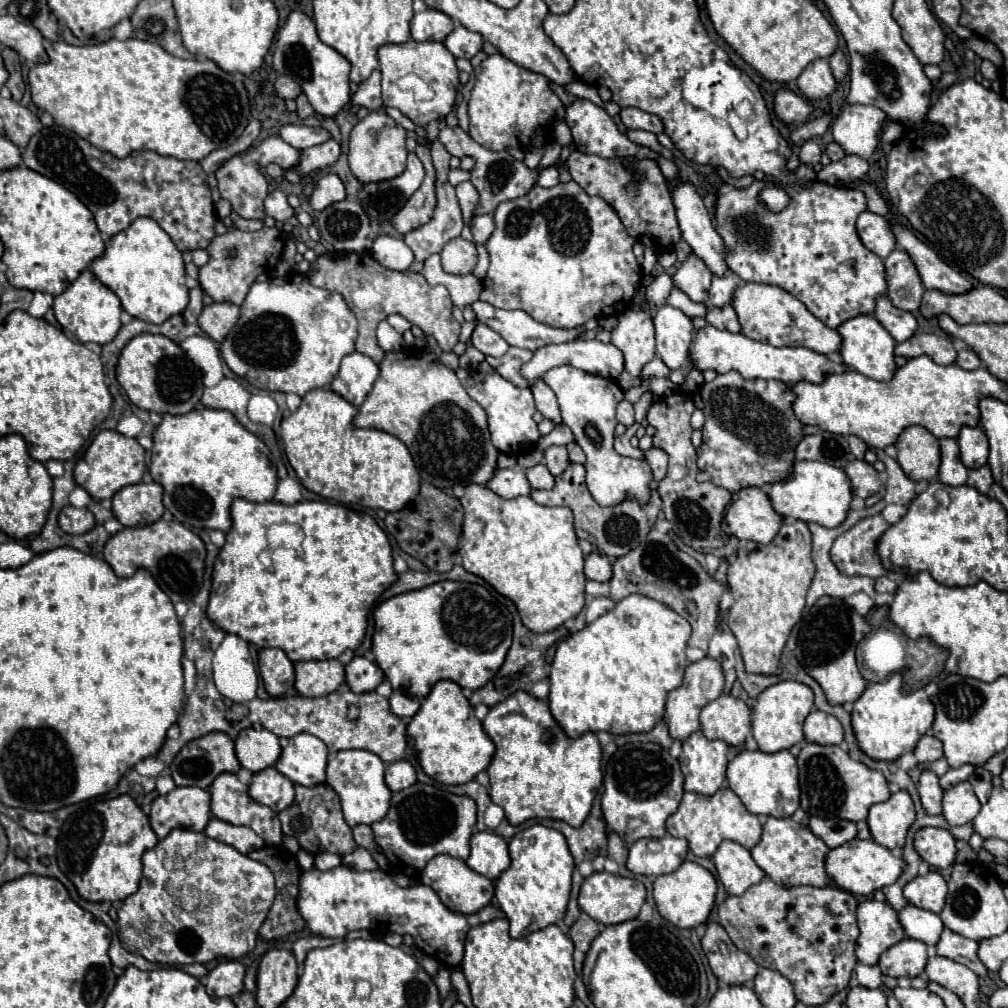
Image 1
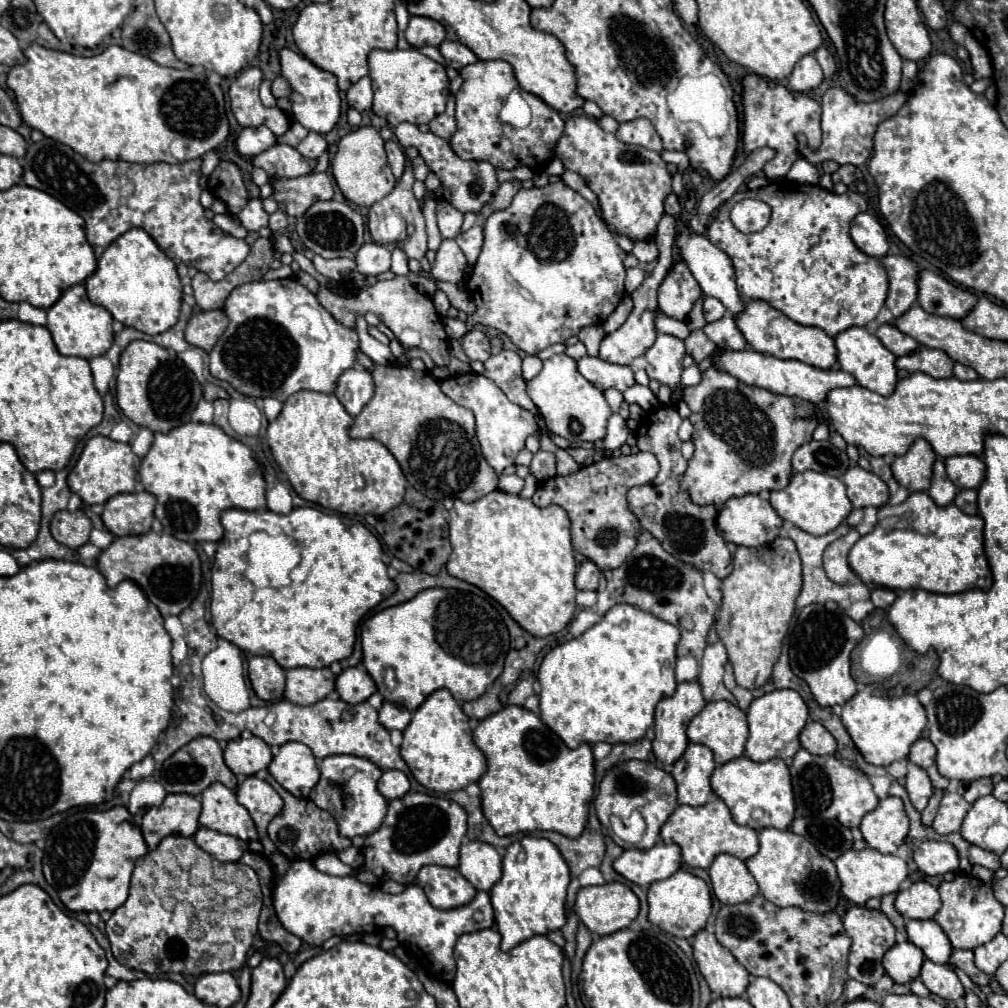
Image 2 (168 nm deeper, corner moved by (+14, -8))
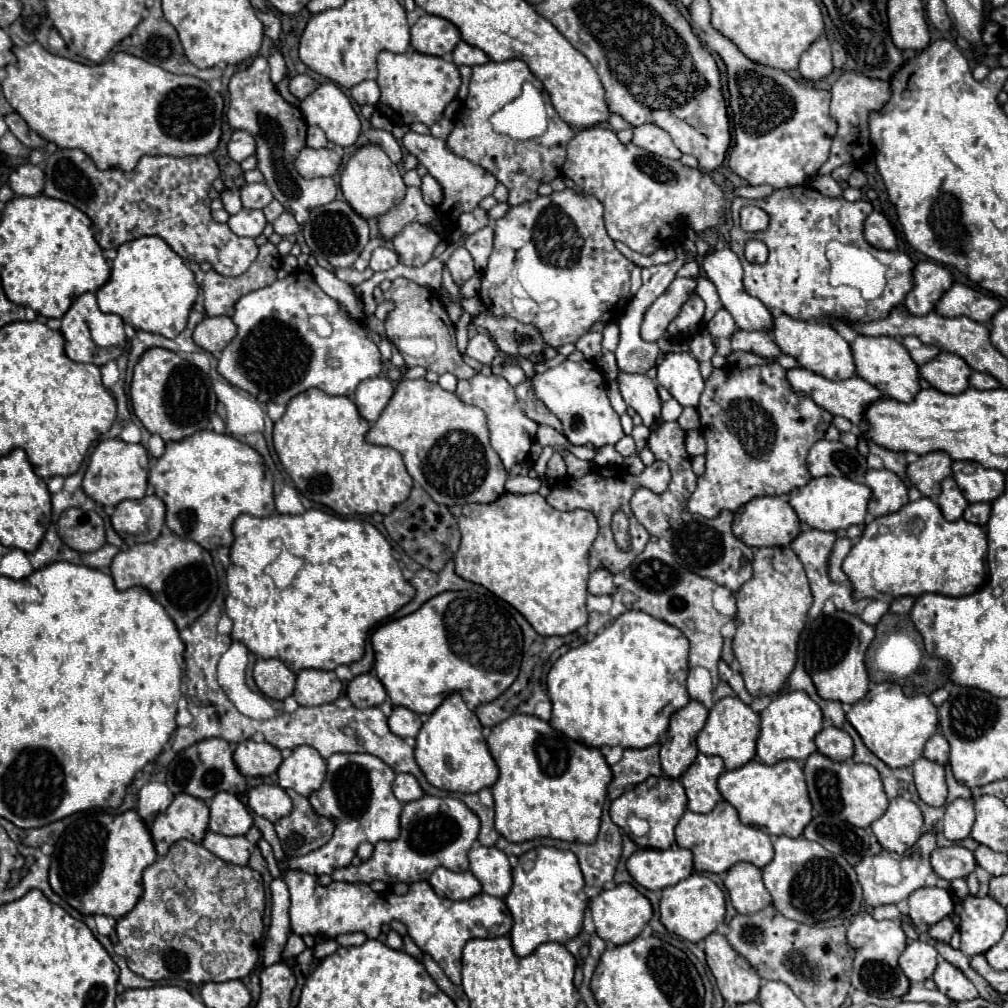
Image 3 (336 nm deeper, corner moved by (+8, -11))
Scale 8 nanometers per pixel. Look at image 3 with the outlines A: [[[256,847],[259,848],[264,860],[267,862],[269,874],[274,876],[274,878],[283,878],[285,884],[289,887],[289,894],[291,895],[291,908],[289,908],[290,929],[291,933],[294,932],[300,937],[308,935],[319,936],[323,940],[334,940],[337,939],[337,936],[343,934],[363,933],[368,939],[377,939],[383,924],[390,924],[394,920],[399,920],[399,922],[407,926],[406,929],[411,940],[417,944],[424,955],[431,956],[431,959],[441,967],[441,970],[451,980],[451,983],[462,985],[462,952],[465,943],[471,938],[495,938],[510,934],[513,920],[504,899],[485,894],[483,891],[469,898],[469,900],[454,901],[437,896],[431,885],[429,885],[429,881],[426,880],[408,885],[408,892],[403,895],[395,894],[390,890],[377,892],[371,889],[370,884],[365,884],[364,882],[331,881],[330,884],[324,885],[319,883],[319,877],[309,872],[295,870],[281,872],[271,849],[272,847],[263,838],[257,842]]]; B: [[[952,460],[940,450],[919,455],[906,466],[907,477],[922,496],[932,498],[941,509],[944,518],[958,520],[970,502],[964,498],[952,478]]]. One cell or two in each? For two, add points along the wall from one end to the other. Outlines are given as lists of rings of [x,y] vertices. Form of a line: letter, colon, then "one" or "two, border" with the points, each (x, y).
A: one
B: two, border (951, 475), (949, 474), (940, 483), (940, 491), (935, 500)

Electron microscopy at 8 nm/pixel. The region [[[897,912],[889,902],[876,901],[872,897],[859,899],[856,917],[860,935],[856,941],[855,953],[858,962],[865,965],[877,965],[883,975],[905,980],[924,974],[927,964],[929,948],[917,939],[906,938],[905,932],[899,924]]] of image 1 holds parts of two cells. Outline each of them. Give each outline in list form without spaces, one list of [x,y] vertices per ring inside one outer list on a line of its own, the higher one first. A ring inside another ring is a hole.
[[[872,897],[859,899],[856,917],[860,935],[855,947],[858,962],[875,965],[884,951],[906,939],[897,912],[889,902]]]
[[[906,938],[884,951],[876,964],[883,975],[905,980],[924,974],[929,948],[917,939]]]

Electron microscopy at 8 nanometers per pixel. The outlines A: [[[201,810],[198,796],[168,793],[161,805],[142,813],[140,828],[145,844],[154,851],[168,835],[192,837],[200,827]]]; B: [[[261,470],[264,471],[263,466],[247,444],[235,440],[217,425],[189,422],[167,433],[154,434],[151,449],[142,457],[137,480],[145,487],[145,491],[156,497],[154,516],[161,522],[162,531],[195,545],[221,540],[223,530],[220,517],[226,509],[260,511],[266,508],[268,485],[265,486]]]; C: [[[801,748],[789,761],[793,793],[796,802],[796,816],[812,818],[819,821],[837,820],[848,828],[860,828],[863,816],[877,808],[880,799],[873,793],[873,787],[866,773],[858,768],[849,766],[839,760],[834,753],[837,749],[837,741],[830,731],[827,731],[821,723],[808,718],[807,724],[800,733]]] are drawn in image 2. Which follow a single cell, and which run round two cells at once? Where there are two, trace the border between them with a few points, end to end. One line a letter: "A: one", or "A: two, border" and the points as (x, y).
A: one
B: one
C: two, border (801, 748), (804, 747), (817, 755), (833, 755)

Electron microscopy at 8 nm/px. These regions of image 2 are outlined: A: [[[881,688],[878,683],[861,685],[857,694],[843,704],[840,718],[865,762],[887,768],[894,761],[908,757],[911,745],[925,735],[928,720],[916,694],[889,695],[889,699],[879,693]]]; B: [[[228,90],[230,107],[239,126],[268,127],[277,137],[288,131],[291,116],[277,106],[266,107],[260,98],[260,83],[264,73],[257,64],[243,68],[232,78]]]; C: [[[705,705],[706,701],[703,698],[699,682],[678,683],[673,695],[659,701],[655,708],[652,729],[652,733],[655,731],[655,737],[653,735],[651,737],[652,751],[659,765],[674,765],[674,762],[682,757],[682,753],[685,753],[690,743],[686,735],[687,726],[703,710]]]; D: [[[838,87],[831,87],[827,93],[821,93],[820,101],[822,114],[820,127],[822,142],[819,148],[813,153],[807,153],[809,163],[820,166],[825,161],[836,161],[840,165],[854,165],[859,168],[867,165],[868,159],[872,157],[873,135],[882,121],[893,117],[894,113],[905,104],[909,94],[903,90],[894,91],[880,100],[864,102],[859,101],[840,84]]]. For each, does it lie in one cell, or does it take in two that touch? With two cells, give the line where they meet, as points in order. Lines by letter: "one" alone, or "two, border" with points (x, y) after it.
A: one
B: one
C: one
D: one

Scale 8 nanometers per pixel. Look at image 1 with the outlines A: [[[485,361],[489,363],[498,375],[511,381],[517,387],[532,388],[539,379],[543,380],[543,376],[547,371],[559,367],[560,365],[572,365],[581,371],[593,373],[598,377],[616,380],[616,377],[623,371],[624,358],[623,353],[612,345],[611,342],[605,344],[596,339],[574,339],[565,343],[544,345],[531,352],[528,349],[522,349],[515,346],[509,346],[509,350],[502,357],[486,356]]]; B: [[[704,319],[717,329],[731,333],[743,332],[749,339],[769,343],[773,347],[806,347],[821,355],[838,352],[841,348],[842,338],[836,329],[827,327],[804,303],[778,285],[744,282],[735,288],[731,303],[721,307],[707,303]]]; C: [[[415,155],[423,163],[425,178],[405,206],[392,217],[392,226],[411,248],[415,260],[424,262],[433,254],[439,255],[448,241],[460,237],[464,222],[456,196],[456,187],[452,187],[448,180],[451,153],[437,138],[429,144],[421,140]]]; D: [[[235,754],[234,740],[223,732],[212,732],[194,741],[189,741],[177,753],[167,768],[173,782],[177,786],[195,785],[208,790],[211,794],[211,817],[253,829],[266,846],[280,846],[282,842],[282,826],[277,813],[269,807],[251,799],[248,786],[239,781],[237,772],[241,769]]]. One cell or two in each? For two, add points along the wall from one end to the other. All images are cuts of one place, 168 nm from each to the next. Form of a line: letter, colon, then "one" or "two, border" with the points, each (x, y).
A: two, border (533, 352), (530, 358), (519, 368), (519, 373), (527, 381), (528, 386)
B: two, border (731, 303), (730, 305), (736, 314), (741, 331)
C: two, border (429, 144), (436, 177), (434, 187), (437, 203), (426, 223), (407, 231), (402, 236)
D: two, border (236, 774), (228, 771), (221, 772), (212, 781), (208, 789)

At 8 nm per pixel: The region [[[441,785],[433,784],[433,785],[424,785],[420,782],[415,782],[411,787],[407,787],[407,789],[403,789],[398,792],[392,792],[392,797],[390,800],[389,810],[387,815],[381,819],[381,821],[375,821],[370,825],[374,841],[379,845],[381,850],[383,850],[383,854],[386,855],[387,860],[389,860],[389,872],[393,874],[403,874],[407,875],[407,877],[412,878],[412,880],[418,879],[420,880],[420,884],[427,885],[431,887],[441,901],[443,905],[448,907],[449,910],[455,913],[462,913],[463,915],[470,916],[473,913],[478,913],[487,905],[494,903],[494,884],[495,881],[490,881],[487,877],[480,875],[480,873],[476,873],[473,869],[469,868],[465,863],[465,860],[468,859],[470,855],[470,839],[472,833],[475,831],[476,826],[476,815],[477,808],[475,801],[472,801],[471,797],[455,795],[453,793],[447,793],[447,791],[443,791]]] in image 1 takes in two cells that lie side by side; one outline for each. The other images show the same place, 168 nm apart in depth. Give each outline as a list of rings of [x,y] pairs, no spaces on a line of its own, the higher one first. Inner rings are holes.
[[[415,782],[407,789],[392,792],[387,815],[370,825],[375,843],[389,860],[389,872],[420,880],[423,868],[435,855],[468,859],[470,839],[476,826],[476,803],[471,797],[443,790],[441,785],[435,783],[424,785]]]
[[[439,854],[427,862],[420,875],[420,884],[431,887],[443,905],[455,913],[470,916],[478,913],[487,905],[494,903],[494,884],[487,877],[469,868],[464,859],[456,859],[451,855]]]

